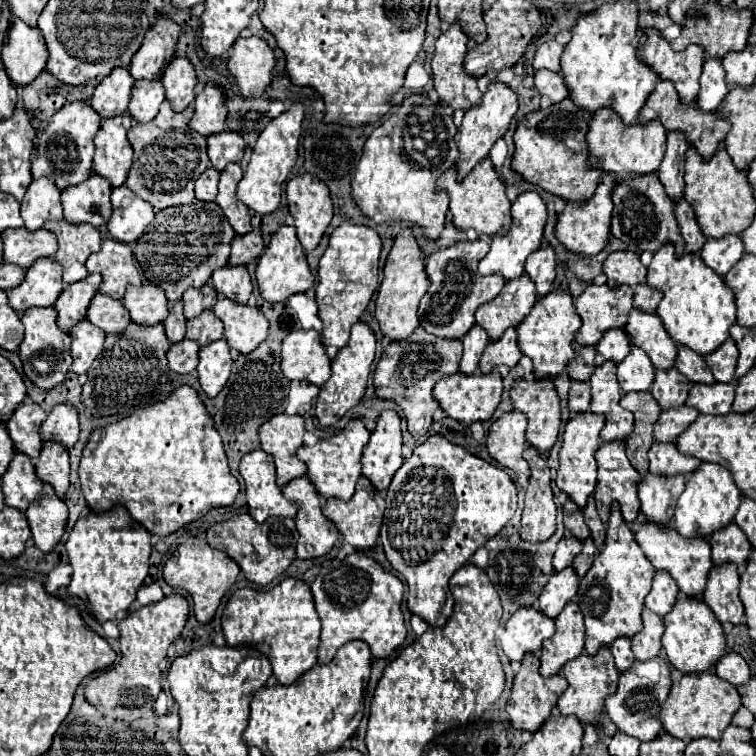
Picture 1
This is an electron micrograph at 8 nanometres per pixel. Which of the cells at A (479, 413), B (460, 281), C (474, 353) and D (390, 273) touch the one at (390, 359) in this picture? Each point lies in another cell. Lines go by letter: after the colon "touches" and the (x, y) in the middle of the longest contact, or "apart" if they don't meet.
A: touches (434, 385)
B: touches (436, 335)
C: touches (462, 353)
D: touches (407, 336)

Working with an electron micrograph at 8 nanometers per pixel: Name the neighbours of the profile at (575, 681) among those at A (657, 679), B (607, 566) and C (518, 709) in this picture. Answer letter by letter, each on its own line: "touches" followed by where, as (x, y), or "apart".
A: touches (612, 693)
B: touches (597, 650)
C: touches (566, 687)

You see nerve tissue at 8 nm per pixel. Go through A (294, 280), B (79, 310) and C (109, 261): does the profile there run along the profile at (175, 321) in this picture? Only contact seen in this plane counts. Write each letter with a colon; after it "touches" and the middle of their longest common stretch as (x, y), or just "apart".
A: apart
B: apart
C: apart

